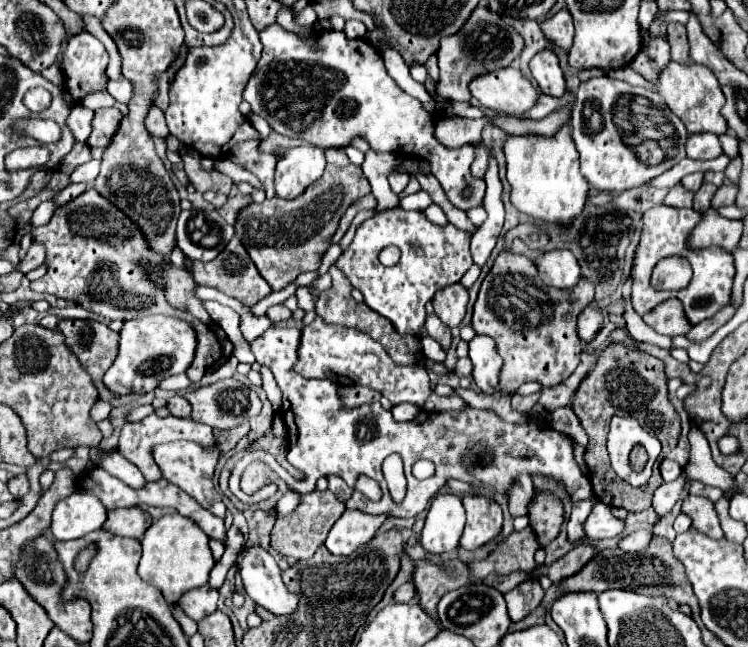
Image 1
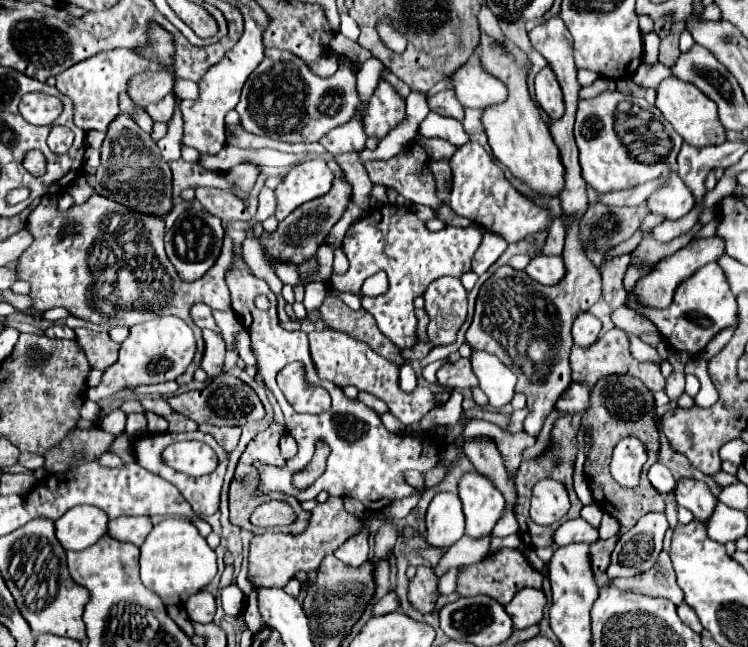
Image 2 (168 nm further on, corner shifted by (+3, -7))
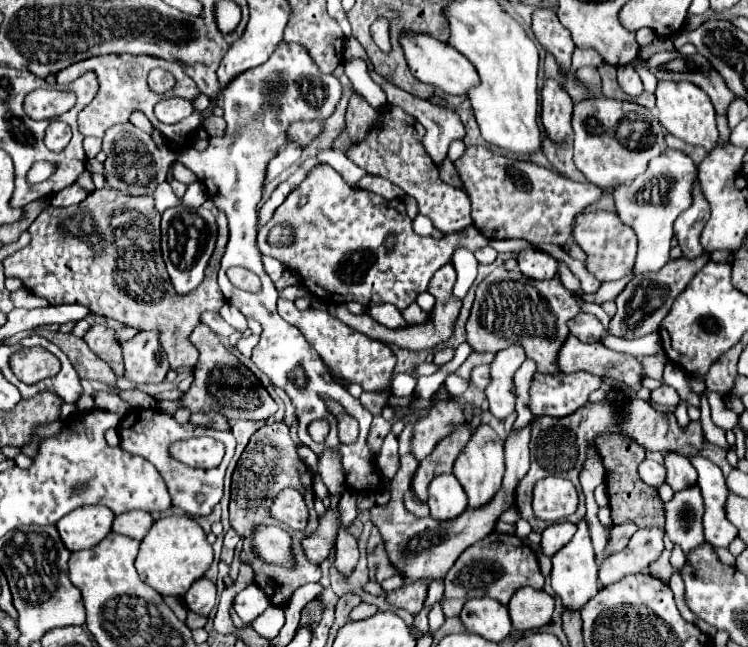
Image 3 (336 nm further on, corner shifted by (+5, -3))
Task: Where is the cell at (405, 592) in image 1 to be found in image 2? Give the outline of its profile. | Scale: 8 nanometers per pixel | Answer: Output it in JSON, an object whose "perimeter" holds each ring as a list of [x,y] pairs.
{"perimeter":[[[390,591],[384,599],[380,599],[376,605],[374,605],[374,615],[384,615],[384,613],[392,613],[392,611],[398,611],[400,603],[398,603],[398,595],[394,591]]]}

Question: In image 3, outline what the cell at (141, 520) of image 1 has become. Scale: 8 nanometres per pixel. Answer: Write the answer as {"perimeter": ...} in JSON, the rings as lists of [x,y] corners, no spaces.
{"perimeter":[[[130,511],[130,513],[122,513],[114,519],[114,525],[112,525],[112,531],[116,533],[122,533],[122,535],[128,535],[132,539],[144,539],[146,533],[150,531],[152,527],[152,517],[148,511]]]}

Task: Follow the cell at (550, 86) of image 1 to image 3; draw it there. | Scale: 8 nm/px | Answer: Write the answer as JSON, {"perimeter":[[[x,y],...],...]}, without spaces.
{"perimeter":[[[548,79],[542,89],[540,121],[546,137],[556,145],[566,143],[572,133],[572,99],[556,79]]]}

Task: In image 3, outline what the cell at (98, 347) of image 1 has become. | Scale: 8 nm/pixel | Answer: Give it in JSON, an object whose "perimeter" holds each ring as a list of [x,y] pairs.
{"perimeter":[[[92,325],[92,329],[84,335],[84,341],[102,361],[106,361],[114,369],[116,377],[124,375],[122,347],[114,337],[114,329],[108,329],[104,325]]]}

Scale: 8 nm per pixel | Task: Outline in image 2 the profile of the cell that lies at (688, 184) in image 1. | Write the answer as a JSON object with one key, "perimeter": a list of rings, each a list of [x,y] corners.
{"perimeter":[[[672,171],[668,183],[648,199],[648,209],[666,219],[678,219],[694,207],[694,201],[692,191],[688,191],[686,183]]]}

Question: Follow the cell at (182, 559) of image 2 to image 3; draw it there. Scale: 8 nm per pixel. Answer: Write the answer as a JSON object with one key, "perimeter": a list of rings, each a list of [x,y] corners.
{"perimeter":[[[170,515],[158,519],[148,535],[140,543],[140,553],[136,557],[136,571],[144,583],[154,587],[160,595],[184,597],[190,585],[200,579],[214,559],[212,545],[206,541],[204,529],[186,515]]]}

